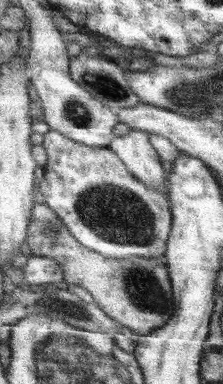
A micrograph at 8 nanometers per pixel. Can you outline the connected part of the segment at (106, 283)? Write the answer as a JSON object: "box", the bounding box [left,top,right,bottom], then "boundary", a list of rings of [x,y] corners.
{"box":[27,203,176,336],"boundary":[[[46,203],[34,206],[27,243],[33,255],[58,260],[62,264],[68,285],[84,286],[110,317],[139,336],[149,335],[165,326],[176,311],[174,286],[164,259],[134,256],[129,260],[115,260],[103,256],[81,244],[69,231],[64,220]]]}

